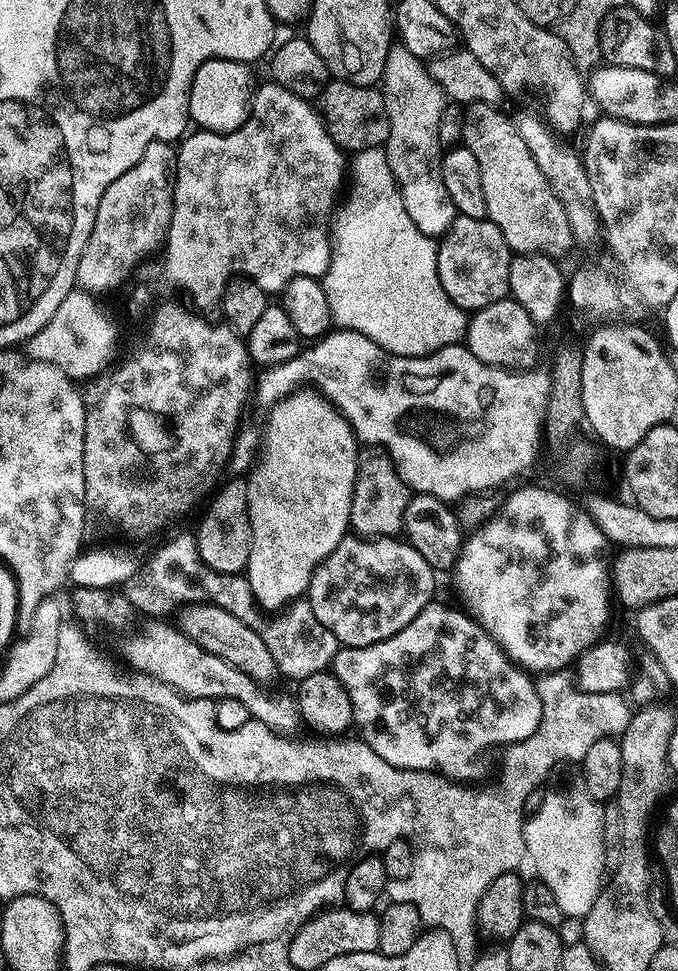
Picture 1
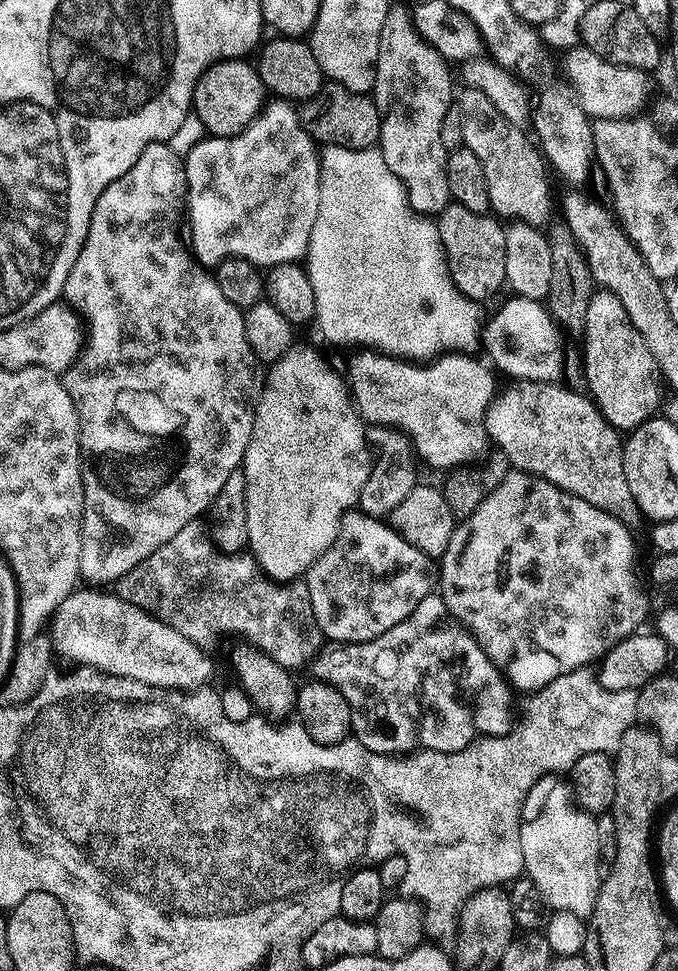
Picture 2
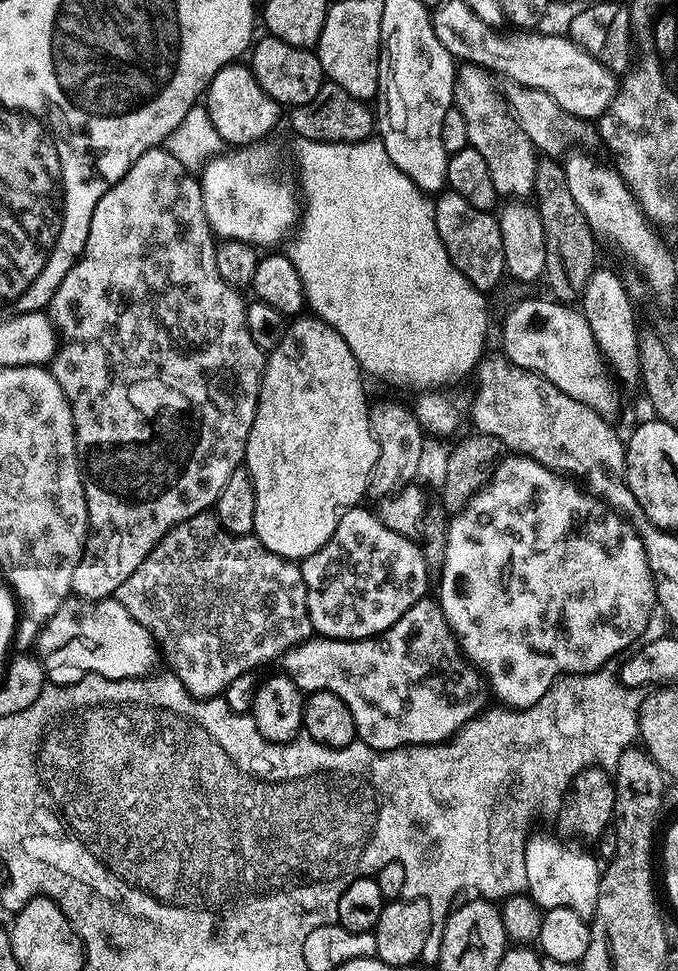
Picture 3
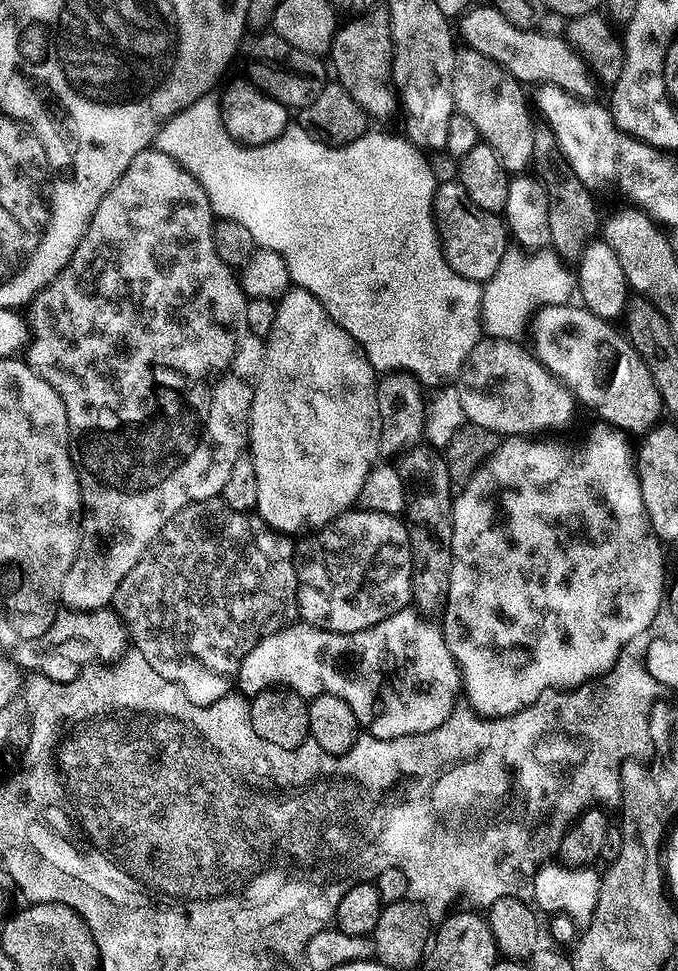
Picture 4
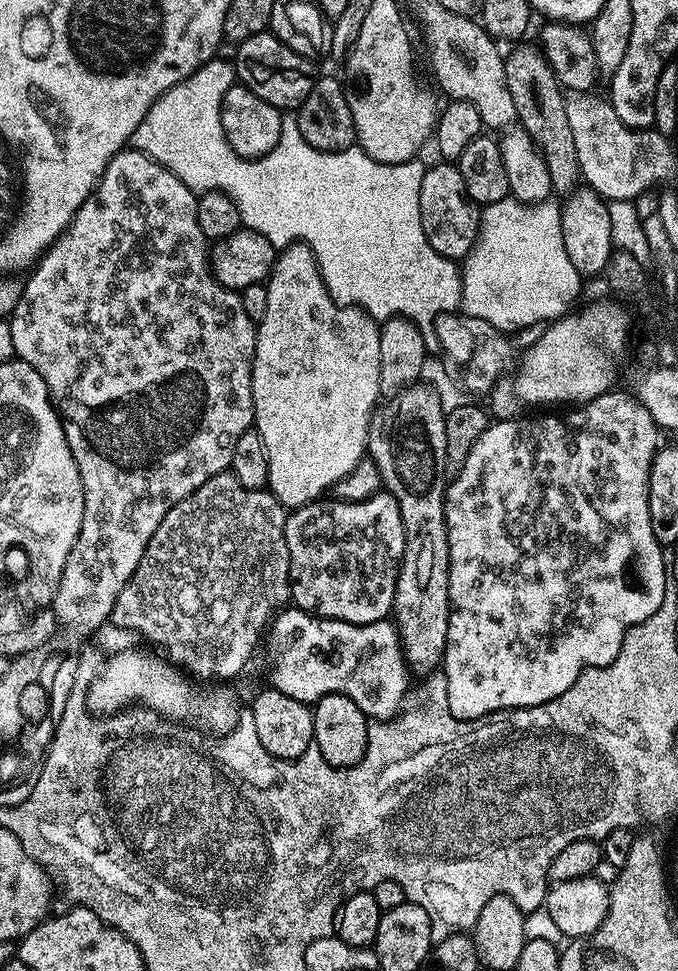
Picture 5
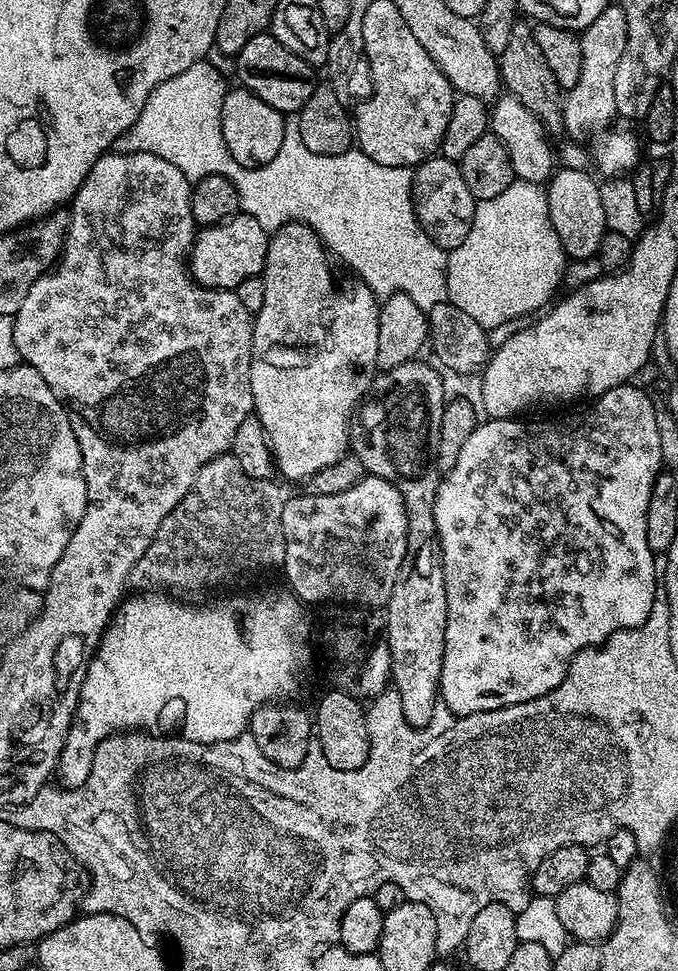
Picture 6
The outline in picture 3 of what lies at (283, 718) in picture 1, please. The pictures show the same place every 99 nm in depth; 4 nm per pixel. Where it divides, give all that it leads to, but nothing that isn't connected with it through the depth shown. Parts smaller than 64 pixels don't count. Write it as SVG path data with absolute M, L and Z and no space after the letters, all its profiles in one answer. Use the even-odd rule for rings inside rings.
M69 598L54 610L54 614L39 629L36 640L36 652L41 664L49 673L56 672L59 668L77 668L77 673L105 676L111 680L134 680L153 671L158 664L158 649L155 640L134 618L130 618L130 610L115 600L82 600Z

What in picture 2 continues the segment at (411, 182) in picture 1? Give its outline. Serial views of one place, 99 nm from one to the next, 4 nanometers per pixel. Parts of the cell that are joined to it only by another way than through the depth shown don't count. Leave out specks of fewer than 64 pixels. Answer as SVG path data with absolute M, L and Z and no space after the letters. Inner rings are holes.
M389 7L386 22L382 22L382 38L378 46L378 62L376 63L376 86L374 99L380 111L380 139L378 147L386 166L404 183L408 195L408 205L415 212L429 218L435 217L443 210L450 197L446 182L446 162L449 149L442 146L442 118L446 118L446 110L453 107L454 88L452 92L452 72L449 61L427 44L418 34L412 21L412 13L406 7Z

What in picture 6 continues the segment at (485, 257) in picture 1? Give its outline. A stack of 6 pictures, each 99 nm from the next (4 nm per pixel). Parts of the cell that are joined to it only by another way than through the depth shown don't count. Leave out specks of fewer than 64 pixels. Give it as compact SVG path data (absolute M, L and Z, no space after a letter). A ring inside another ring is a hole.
M433 154L415 165L412 173L412 209L416 212L422 230L426 230L429 238L440 248L451 250L466 242L474 222L476 199L474 194L470 194L457 161Z

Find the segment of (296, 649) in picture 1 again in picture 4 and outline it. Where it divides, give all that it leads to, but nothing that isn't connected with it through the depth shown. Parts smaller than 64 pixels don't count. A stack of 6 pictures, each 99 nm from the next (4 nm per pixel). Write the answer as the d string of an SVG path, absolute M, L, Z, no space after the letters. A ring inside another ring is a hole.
M220 498L196 500L193 504L187 504L185 508L178 510L178 514L174 514L174 518L170 518L170 522L166 522L166 526L162 526L156 543L137 562L134 570L130 570L130 574L126 574L126 578L122 578L122 582L112 599L115 612L119 614L124 622L124 627L130 633L130 640L135 651L140 652L142 658L146 658L146 662L150 662L150 666L154 666L154 670L158 670L158 674L162 674L162 678L166 678L171 684L183 688L184 693L190 698L190 702L213 704L222 699L223 696L229 695L237 683L242 662L246 658L246 654L250 654L252 647L264 636L269 636L288 627L297 619L300 611L300 603L296 597L298 560L294 555L294 540L293 544L292 540L291 535L277 531L259 514L229 508Z

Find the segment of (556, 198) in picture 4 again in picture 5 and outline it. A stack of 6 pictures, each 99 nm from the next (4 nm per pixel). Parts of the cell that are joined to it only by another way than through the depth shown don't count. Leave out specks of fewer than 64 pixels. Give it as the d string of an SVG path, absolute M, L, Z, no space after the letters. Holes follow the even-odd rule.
M539 47L516 48L510 51L504 58L504 69L506 70L506 87L510 89L510 98L514 98L514 110L519 127L531 138L533 146L540 152L546 164L546 171L550 174L552 191L557 197L564 198L581 187L582 177L578 166L578 150L574 150L574 134L570 134L570 122L566 119L564 110L565 95L562 93L560 83L556 80L552 68L548 65Z

